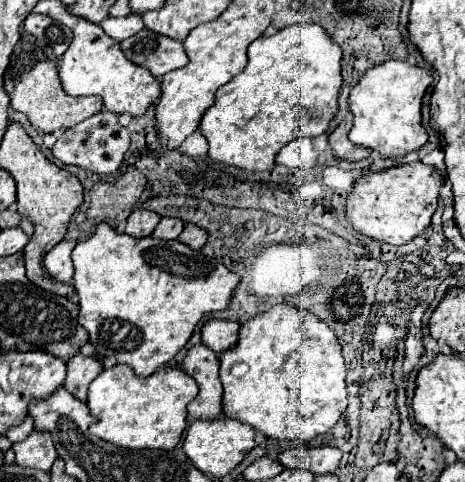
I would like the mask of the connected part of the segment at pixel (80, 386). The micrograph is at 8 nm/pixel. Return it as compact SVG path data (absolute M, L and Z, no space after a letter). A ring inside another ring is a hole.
M78 353L66 361L66 367L68 367L68 373L66 373L64 387L68 387L68 391L76 395L76 399L86 401L88 385L104 371L102 363L96 357L86 357Z

